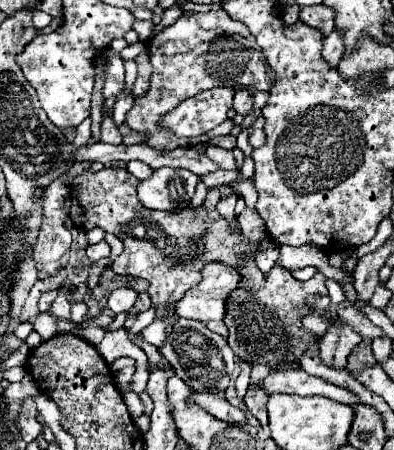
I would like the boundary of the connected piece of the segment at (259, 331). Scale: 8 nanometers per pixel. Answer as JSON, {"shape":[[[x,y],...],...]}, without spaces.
{"shape":[[[271,268],[267,274],[267,284],[259,292],[247,292],[245,288],[237,288],[237,292],[229,298],[229,308],[225,316],[225,324],[229,328],[229,346],[235,356],[245,362],[267,362],[271,366],[283,362],[299,362],[299,356],[307,350],[309,342],[317,336],[307,332],[301,326],[301,314],[309,314],[307,308],[313,294],[327,294],[325,276],[317,272],[311,280],[299,282],[291,276],[291,272],[283,268]]]}

